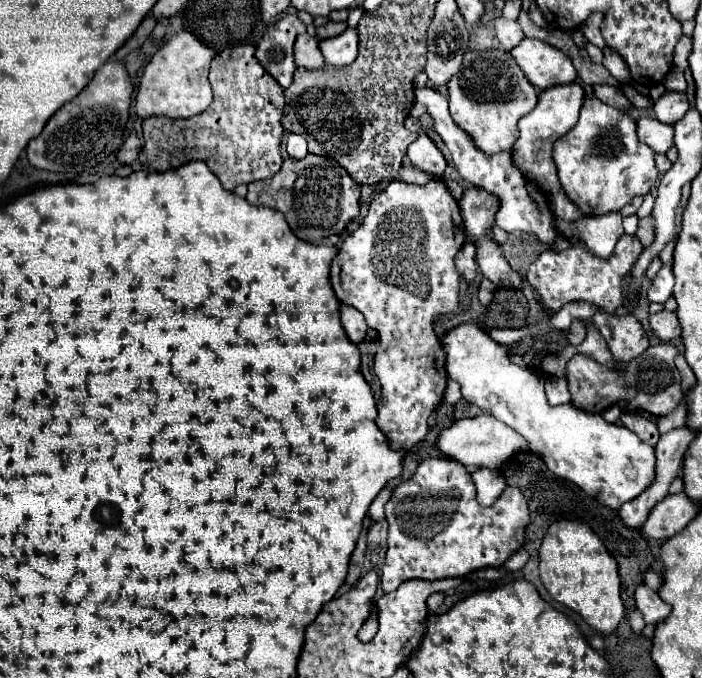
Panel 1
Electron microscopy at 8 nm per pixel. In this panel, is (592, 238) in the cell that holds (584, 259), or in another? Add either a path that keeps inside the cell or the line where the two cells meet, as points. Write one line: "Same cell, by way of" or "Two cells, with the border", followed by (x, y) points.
Two cells, with the border (573, 242), (583, 244), (597, 257), (606, 259), (610, 258), (617, 241), (625, 233)

